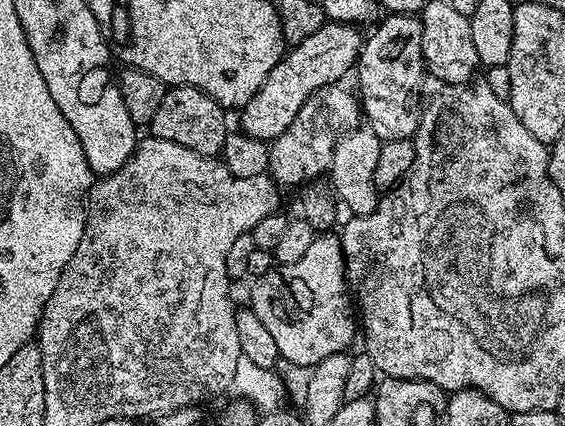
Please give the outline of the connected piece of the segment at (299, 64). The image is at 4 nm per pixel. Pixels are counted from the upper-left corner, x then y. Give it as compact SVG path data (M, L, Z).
M328 20L322 28L318 28L318 32L314 32L314 36L291 47L280 62L274 64L262 88L258 88L258 92L254 92L252 99L239 111L239 129L265 140L282 136L282 132L294 124L294 116L298 116L302 104L306 104L314 92L323 86L343 83L344 77L353 73L365 39L365 35L356 30L359 29L353 23Z

